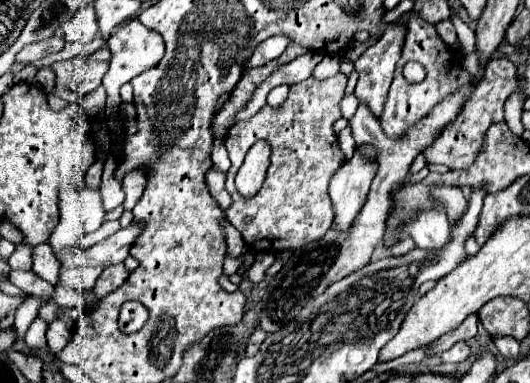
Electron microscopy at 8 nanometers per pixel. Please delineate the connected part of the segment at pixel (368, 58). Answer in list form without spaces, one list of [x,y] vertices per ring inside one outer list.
[[[403,23],[387,29],[383,37],[355,61],[355,71],[359,73],[355,95],[361,103],[367,103],[377,117],[381,117],[393,81],[393,69],[405,37],[403,29]]]

